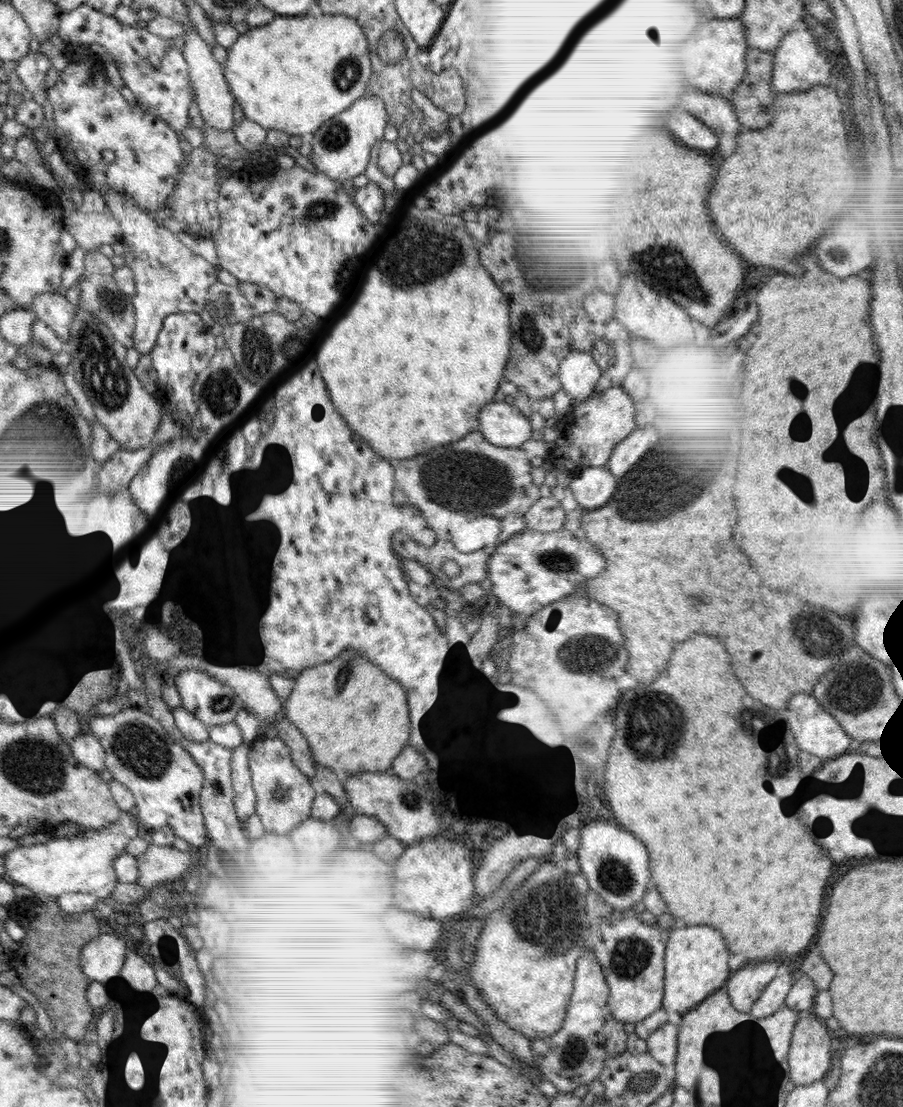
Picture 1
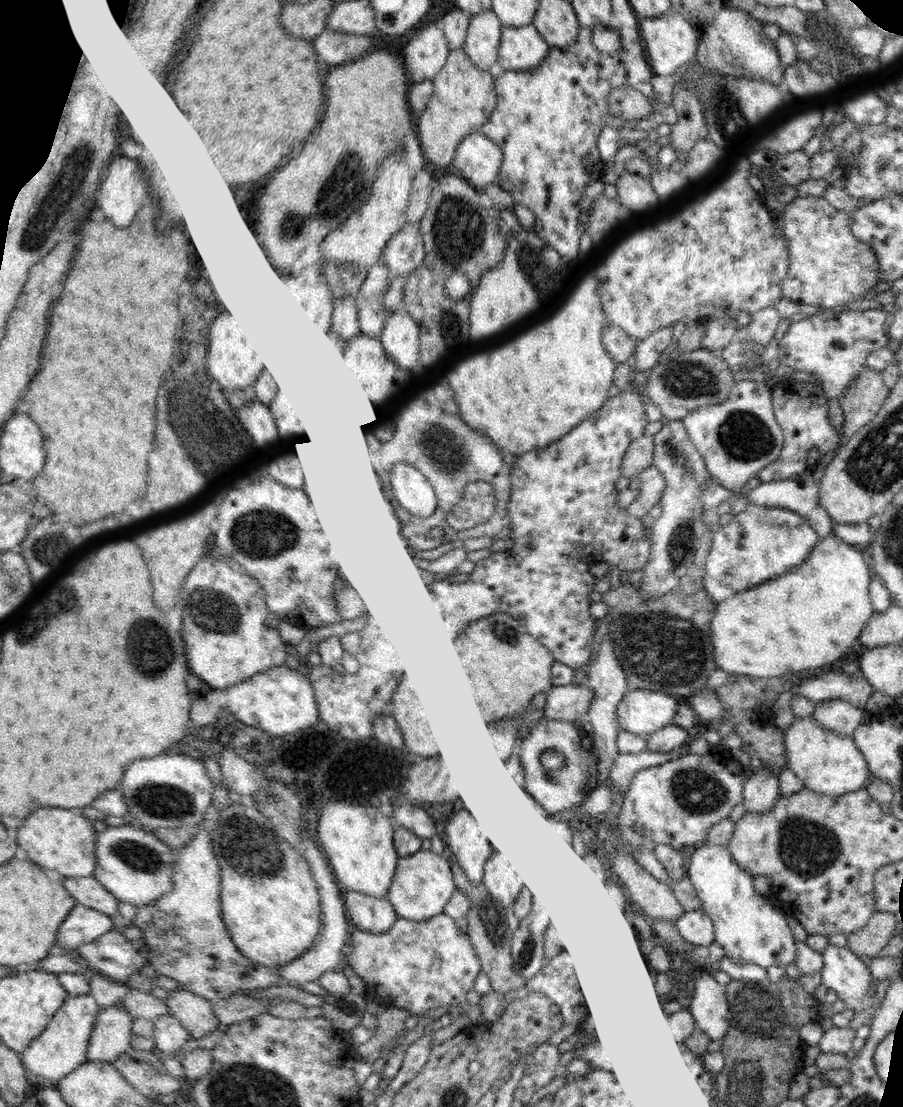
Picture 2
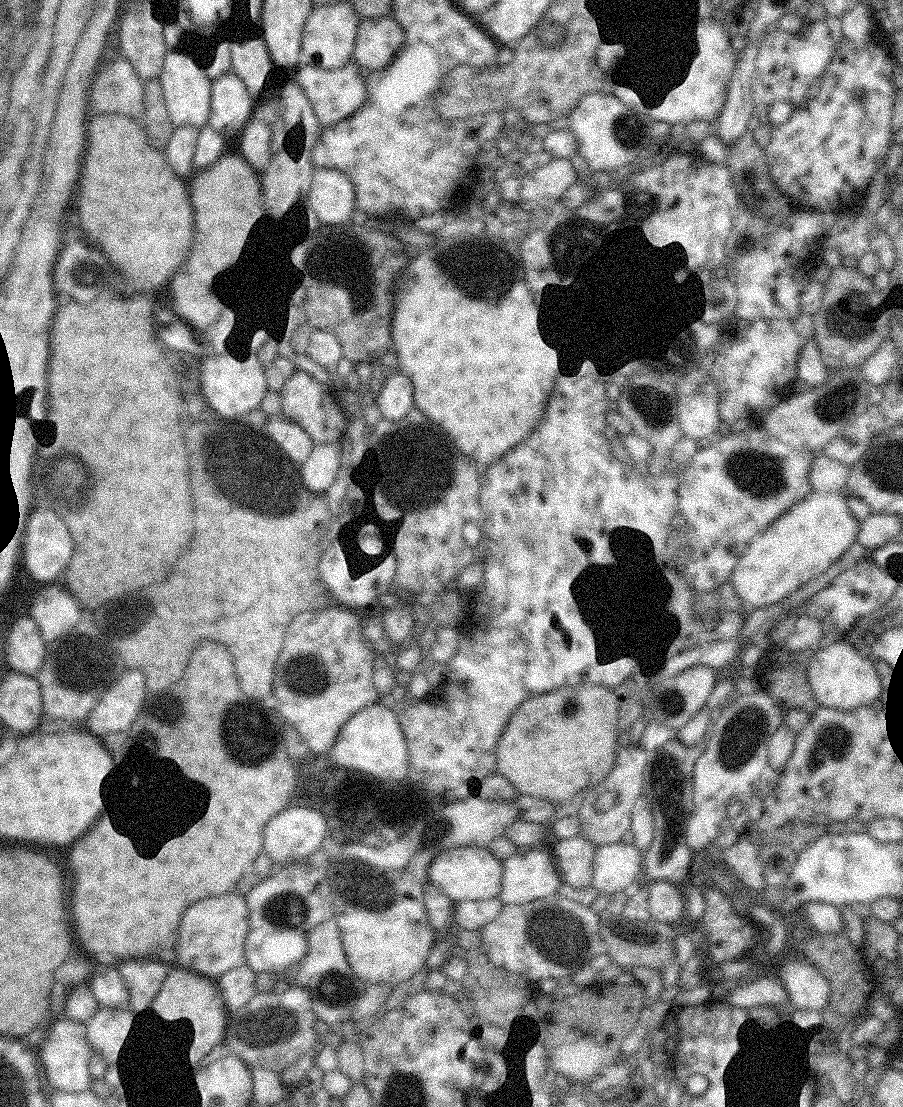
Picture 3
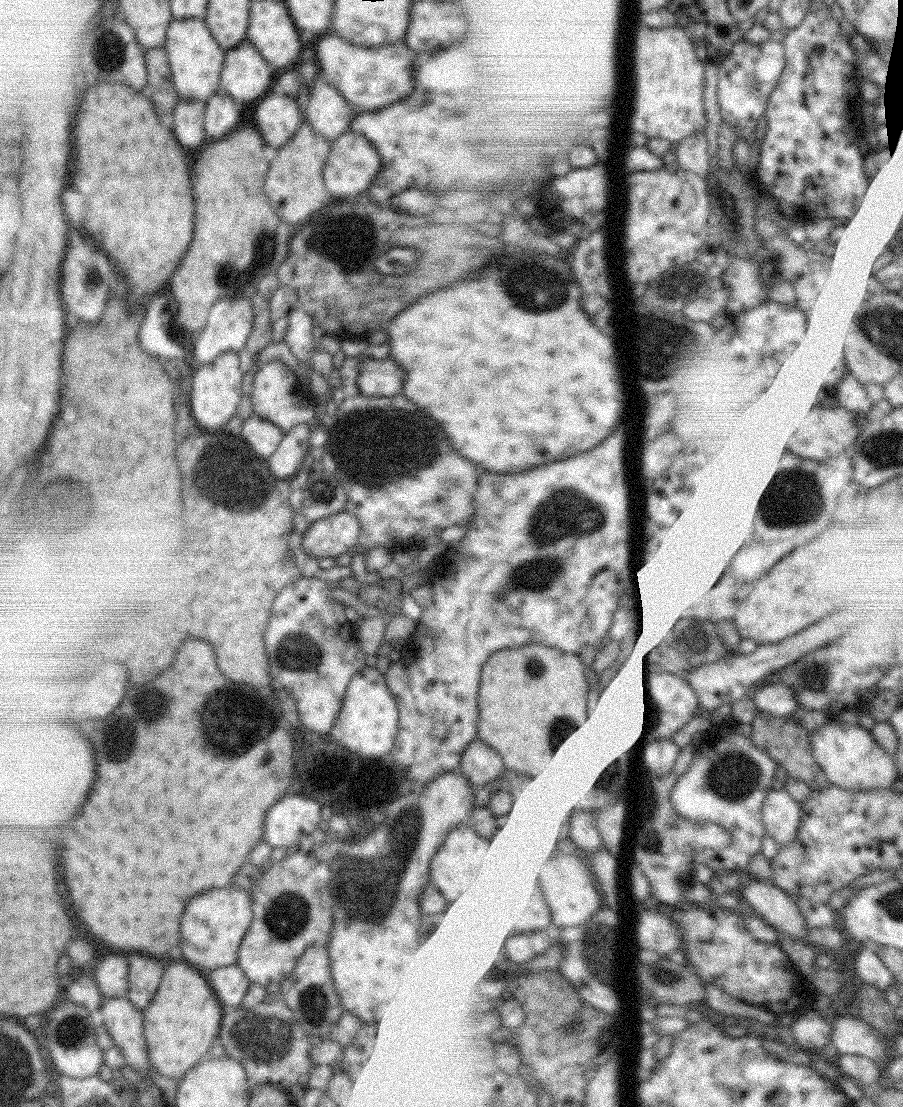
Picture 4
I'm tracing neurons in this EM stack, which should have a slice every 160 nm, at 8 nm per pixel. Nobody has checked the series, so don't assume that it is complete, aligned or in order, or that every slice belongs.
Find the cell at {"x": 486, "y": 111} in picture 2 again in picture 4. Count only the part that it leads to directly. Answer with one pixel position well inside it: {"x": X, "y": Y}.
{"x": 293, "y": 183}

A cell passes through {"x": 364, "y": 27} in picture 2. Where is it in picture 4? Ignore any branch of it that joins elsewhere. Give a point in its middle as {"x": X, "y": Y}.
{"x": 188, "y": 117}

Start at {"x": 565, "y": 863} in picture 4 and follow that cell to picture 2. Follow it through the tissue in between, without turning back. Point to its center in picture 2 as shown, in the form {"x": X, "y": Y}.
{"x": 420, "y": 888}

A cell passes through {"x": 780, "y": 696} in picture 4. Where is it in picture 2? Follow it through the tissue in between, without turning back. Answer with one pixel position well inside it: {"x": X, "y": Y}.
{"x": 842, "y": 717}

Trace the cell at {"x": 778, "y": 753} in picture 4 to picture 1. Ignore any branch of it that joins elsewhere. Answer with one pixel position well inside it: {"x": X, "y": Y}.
{"x": 95, "y": 678}

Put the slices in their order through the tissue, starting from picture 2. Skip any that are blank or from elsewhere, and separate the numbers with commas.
2, 1, 3, 4

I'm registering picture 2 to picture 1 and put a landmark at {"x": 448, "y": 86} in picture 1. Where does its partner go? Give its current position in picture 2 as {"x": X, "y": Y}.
{"x": 627, "y": 108}

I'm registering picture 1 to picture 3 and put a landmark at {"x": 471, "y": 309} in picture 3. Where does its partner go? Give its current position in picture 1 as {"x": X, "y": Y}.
{"x": 399, "y": 314}

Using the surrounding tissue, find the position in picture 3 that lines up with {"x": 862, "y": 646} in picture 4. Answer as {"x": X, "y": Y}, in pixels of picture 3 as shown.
{"x": 870, "y": 596}

